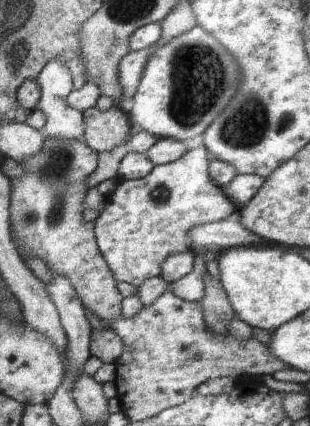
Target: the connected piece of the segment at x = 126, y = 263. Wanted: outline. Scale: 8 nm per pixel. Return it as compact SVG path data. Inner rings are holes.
M203 146L187 151L176 161L154 165L143 178L116 182L117 187L106 196L105 207L93 223L98 249L117 283L126 282L139 288L147 278L160 276L161 265L168 256L193 252L190 235L193 227L237 215L237 206L209 176L208 159L208 150Z

